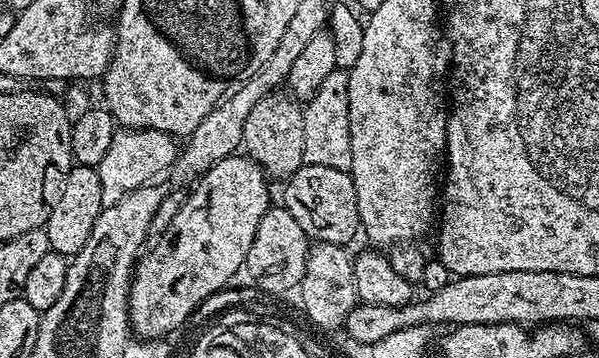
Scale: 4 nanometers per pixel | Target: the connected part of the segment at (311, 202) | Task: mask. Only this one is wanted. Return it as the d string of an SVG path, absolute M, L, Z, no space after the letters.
M320 164L302 165L301 168L285 179L286 191L280 198L281 205L304 228L307 238L317 242L349 247L350 241L360 234L362 221L356 204L356 184L348 170L324 168Z

